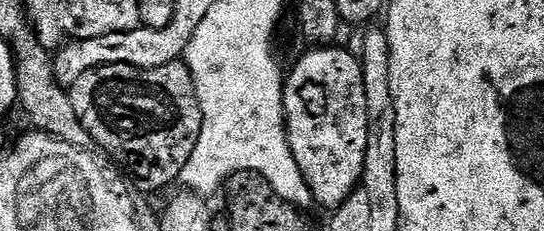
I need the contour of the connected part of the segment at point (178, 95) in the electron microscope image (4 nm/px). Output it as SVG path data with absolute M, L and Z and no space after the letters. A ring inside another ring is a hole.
M185 61L160 65L156 69L107 63L105 67L84 73L84 77L68 88L68 94L72 109L76 109L76 117L80 117L80 125L84 125L91 140L95 144L98 142L115 159L113 162L134 178L133 186L145 193L158 191L168 186L173 179L175 182L181 176L184 165L188 165L188 157L192 157L196 141L200 141L200 101L196 97L192 73Z

